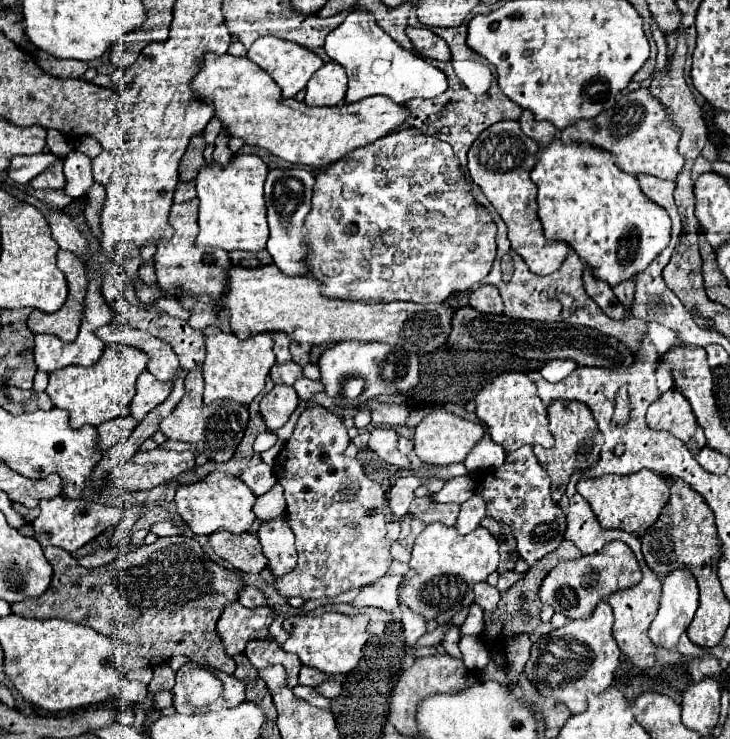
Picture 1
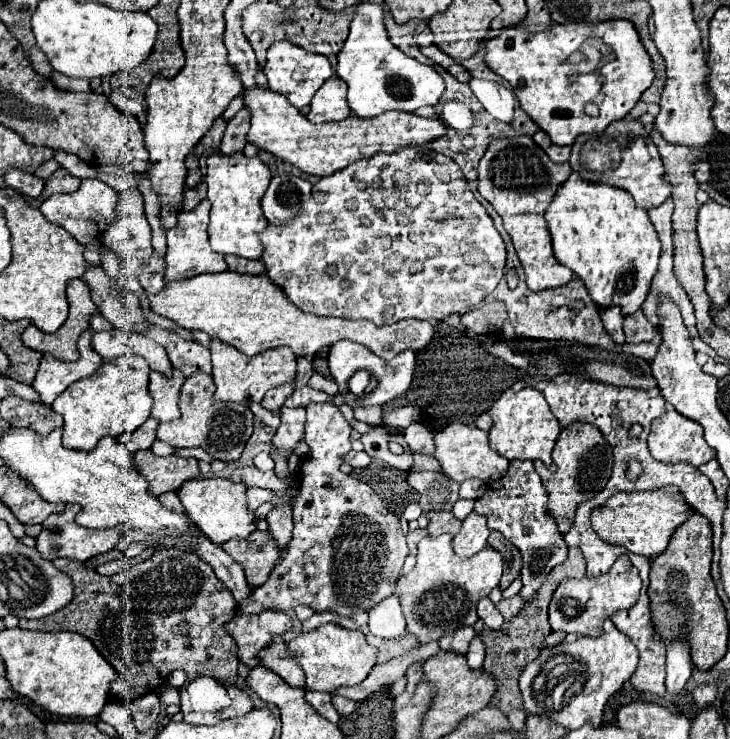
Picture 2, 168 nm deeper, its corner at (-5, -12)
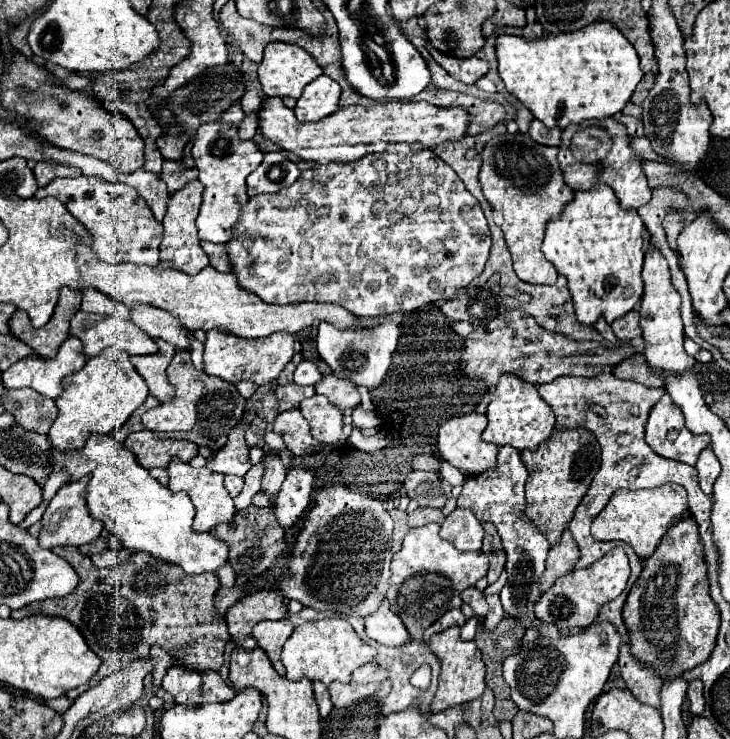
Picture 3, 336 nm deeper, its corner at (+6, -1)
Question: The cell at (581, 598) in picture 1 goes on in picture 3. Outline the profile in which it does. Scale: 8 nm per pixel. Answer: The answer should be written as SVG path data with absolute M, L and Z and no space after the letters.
M616 547L614 551L606 553L600 561L596 561L592 567L574 569L560 577L546 593L542 593L540 601L536 603L536 617L542 623L554 623L562 633L568 633L574 627L586 629L594 623L600 607L616 599L624 591L628 577L630 577L628 557L622 547Z

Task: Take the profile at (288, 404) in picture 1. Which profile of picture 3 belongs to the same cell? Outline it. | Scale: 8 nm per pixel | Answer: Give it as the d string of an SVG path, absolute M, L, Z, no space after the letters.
M298 409L284 411L274 421L274 431L280 433L286 441L286 447L294 455L310 455L320 451L322 443L310 435L308 421L302 417Z

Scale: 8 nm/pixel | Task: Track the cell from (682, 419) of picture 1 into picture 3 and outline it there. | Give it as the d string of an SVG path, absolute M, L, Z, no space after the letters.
M656 403L650 417L648 417L648 423L646 423L646 443L662 457L666 459L676 459L676 461L682 461L682 463L688 463L688 465L694 465L700 451L706 449L710 445L710 437L708 435L694 435L686 429L684 425L684 415L680 411L678 405L674 403Z

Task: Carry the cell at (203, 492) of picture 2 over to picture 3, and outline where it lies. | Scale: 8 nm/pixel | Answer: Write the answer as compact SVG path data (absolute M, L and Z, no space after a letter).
M172 459L168 463L168 475L170 475L168 489L172 489L172 491L186 491L188 497L192 499L192 503L196 507L196 517L194 517L194 529L196 531L214 531L216 523L220 523L220 521L232 521L232 517L236 515L234 501L232 501L232 497L228 497L228 491L222 485L224 475L212 473L206 467L194 469L192 465L182 463L180 459Z

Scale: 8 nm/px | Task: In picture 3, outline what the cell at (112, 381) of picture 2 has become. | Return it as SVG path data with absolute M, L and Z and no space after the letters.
M106 347L100 355L86 361L86 365L64 379L64 393L56 399L58 417L48 431L54 449L78 451L84 447L90 433L108 435L118 429L134 409L148 397L148 385L130 363L130 355L116 347Z

